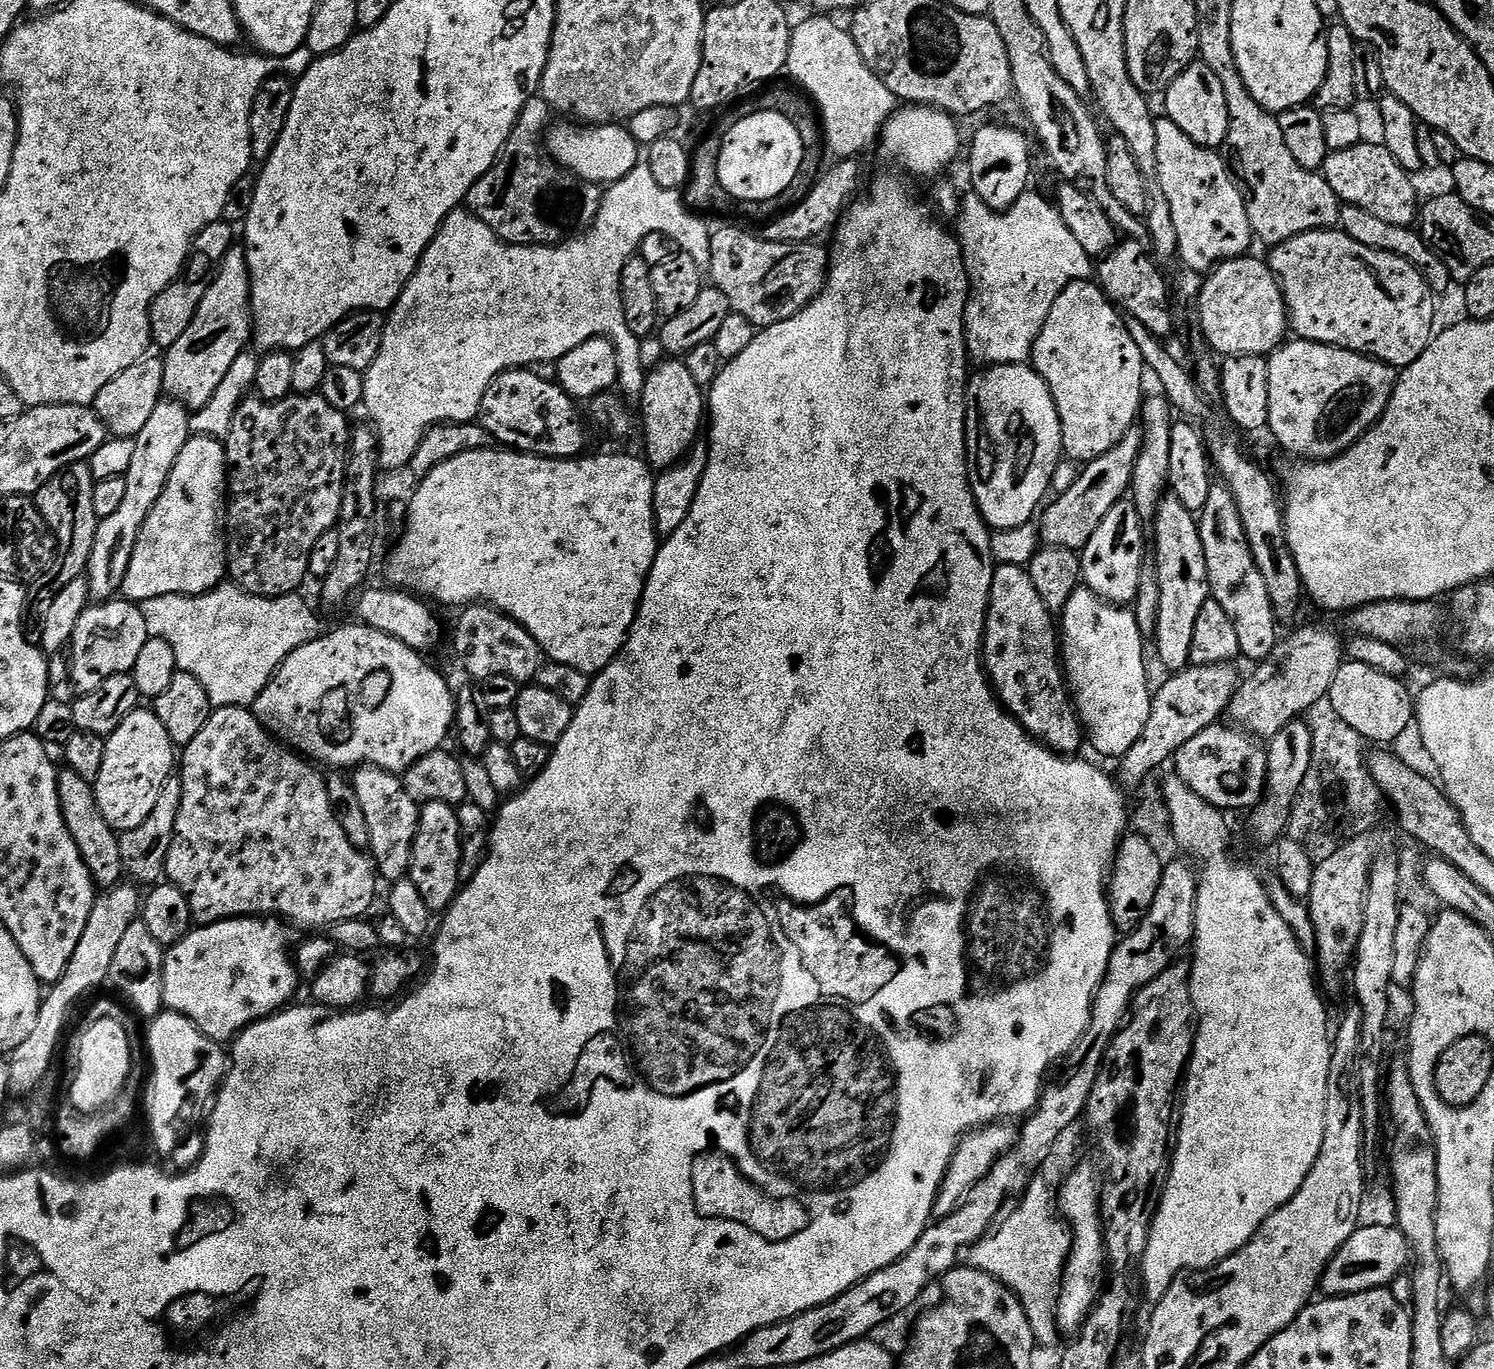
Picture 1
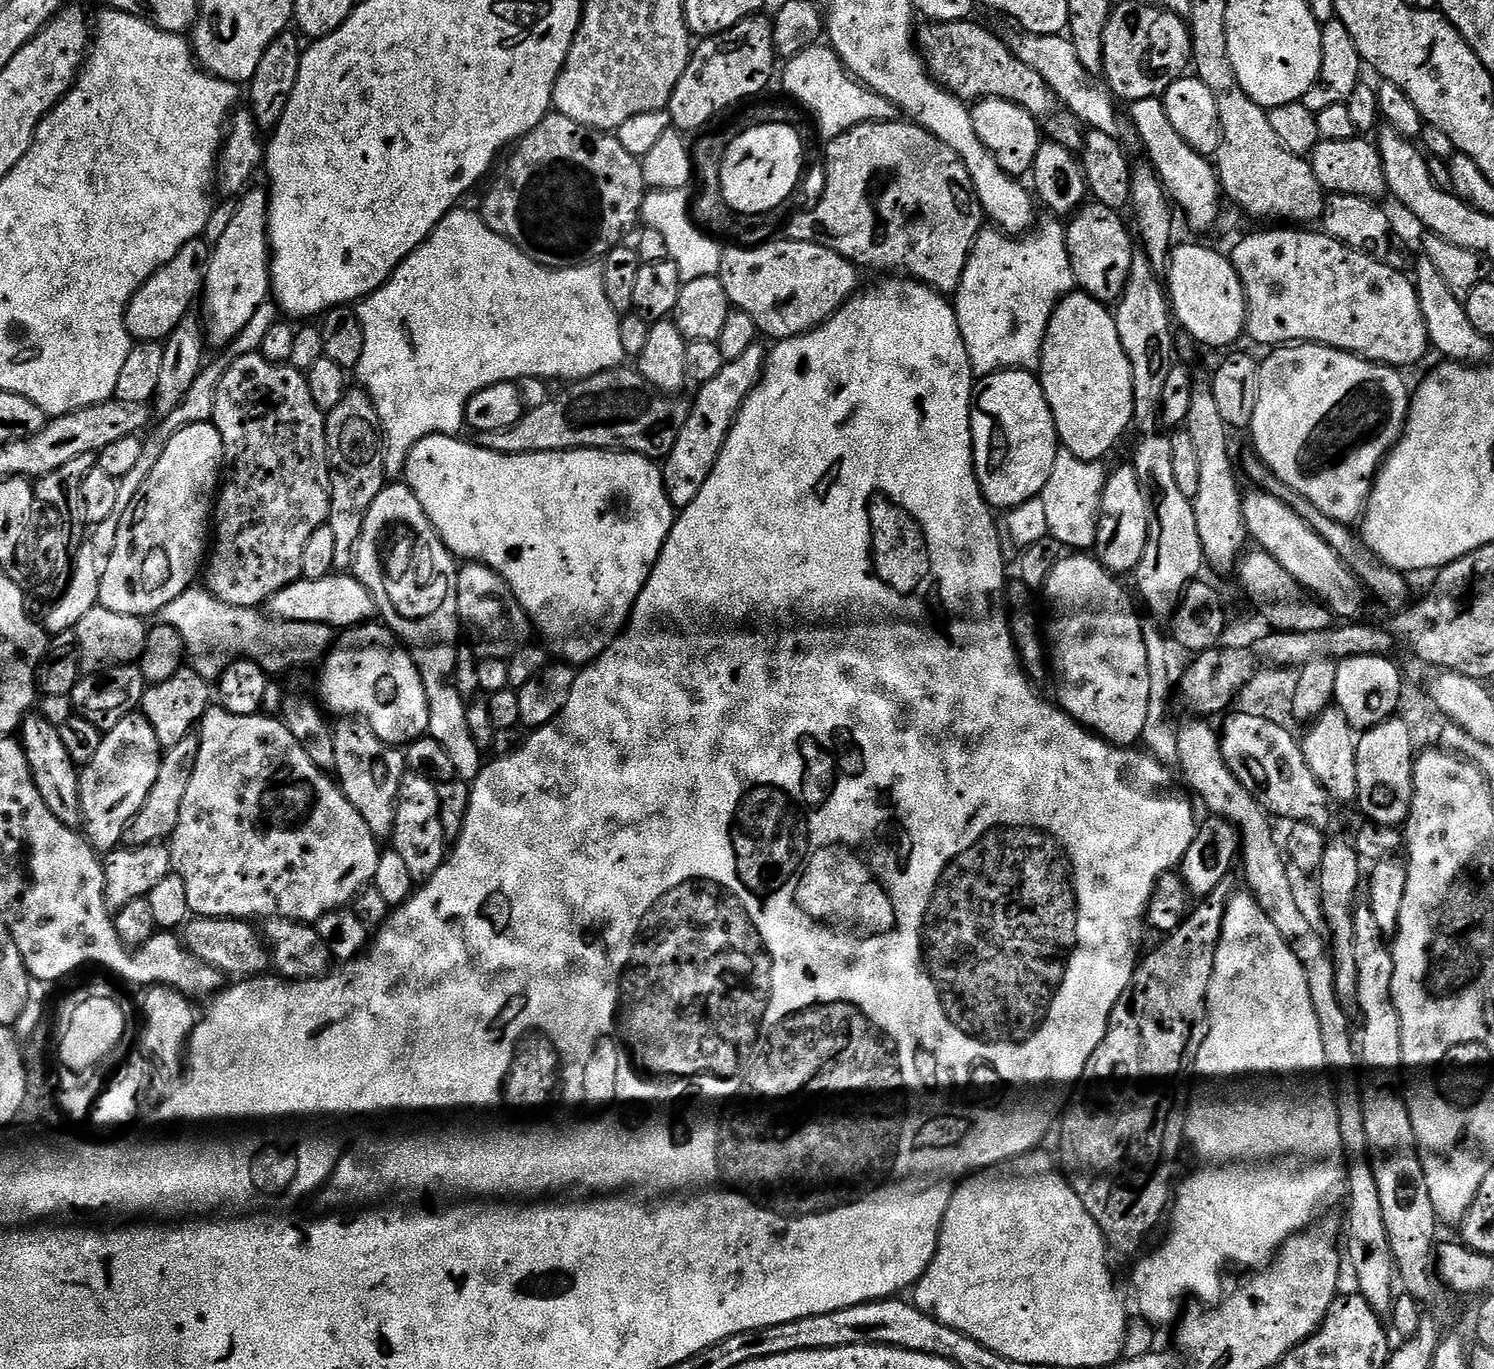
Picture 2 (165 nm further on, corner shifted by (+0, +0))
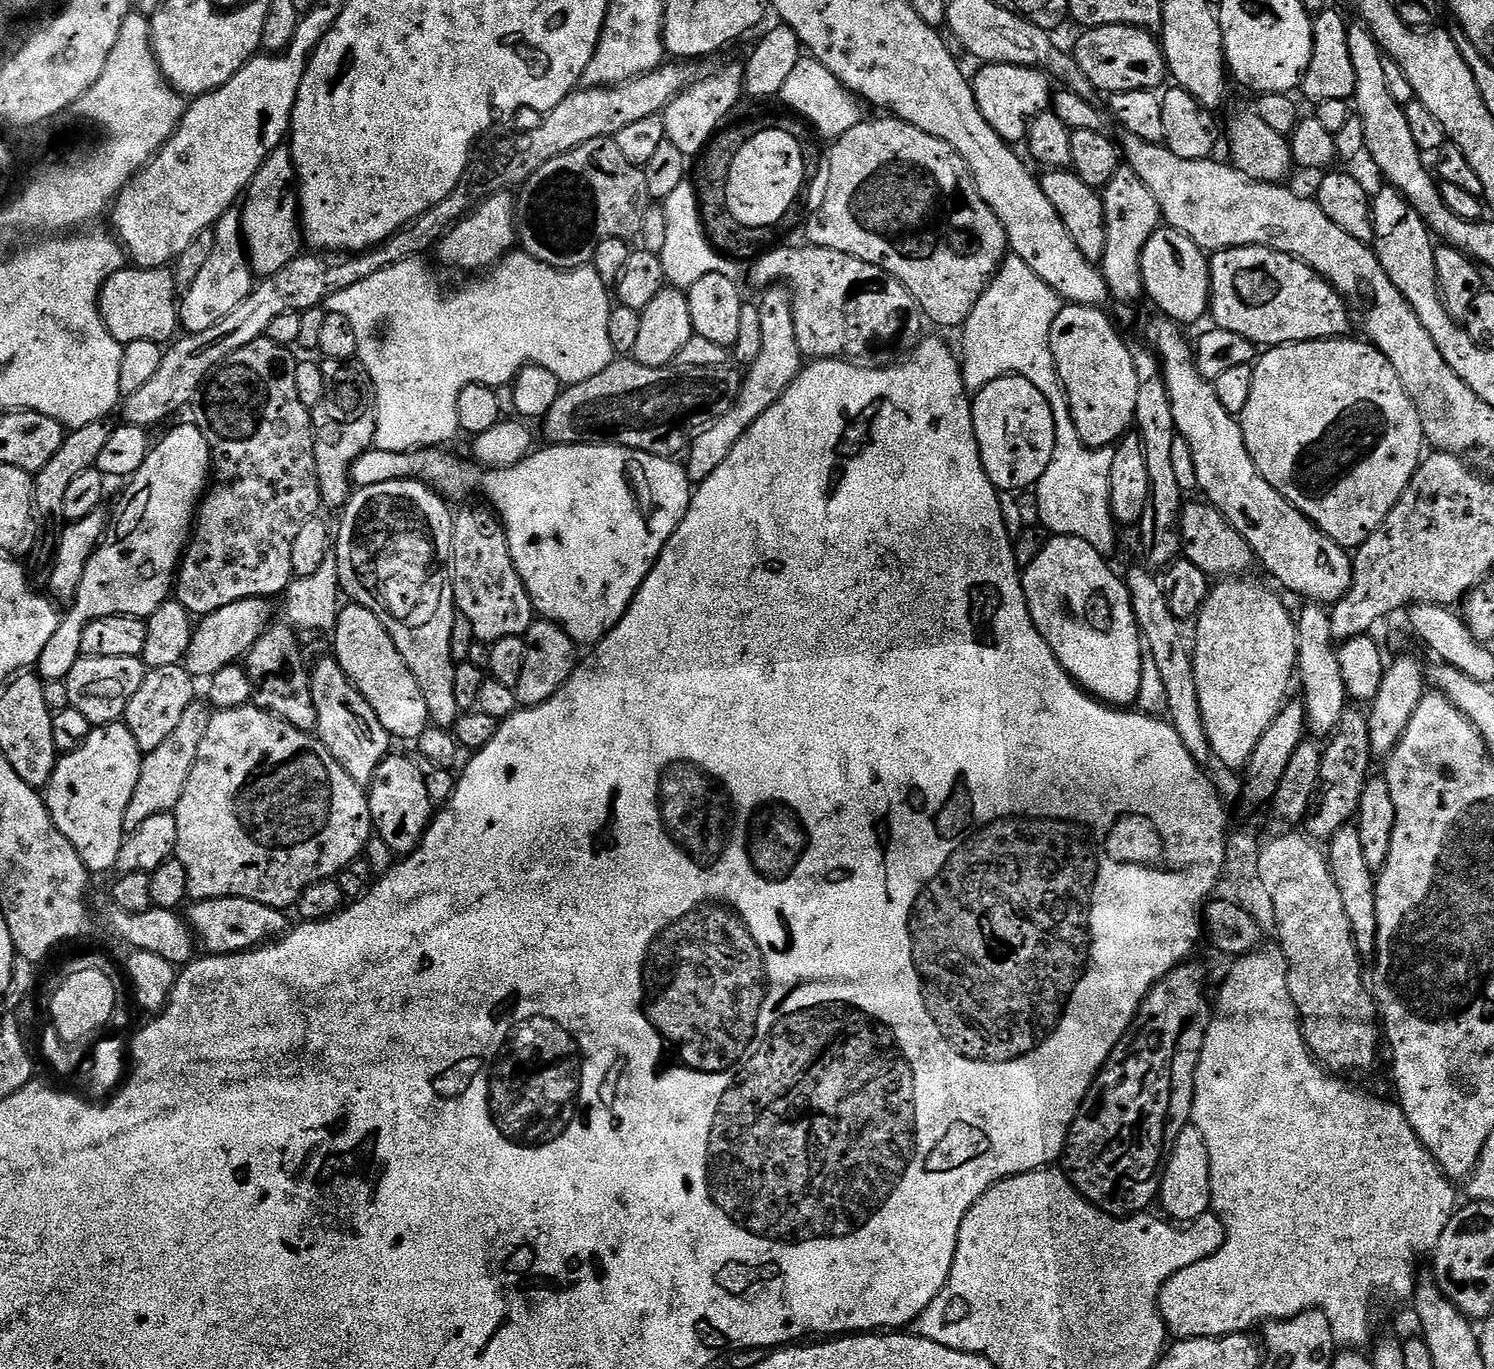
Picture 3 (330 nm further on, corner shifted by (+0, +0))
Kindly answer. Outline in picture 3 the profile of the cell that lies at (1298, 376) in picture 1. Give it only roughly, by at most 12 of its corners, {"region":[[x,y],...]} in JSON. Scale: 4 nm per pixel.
{"region":[[1373,344],[1261,351],[1262,478],[1359,548],[1426,449]]}

